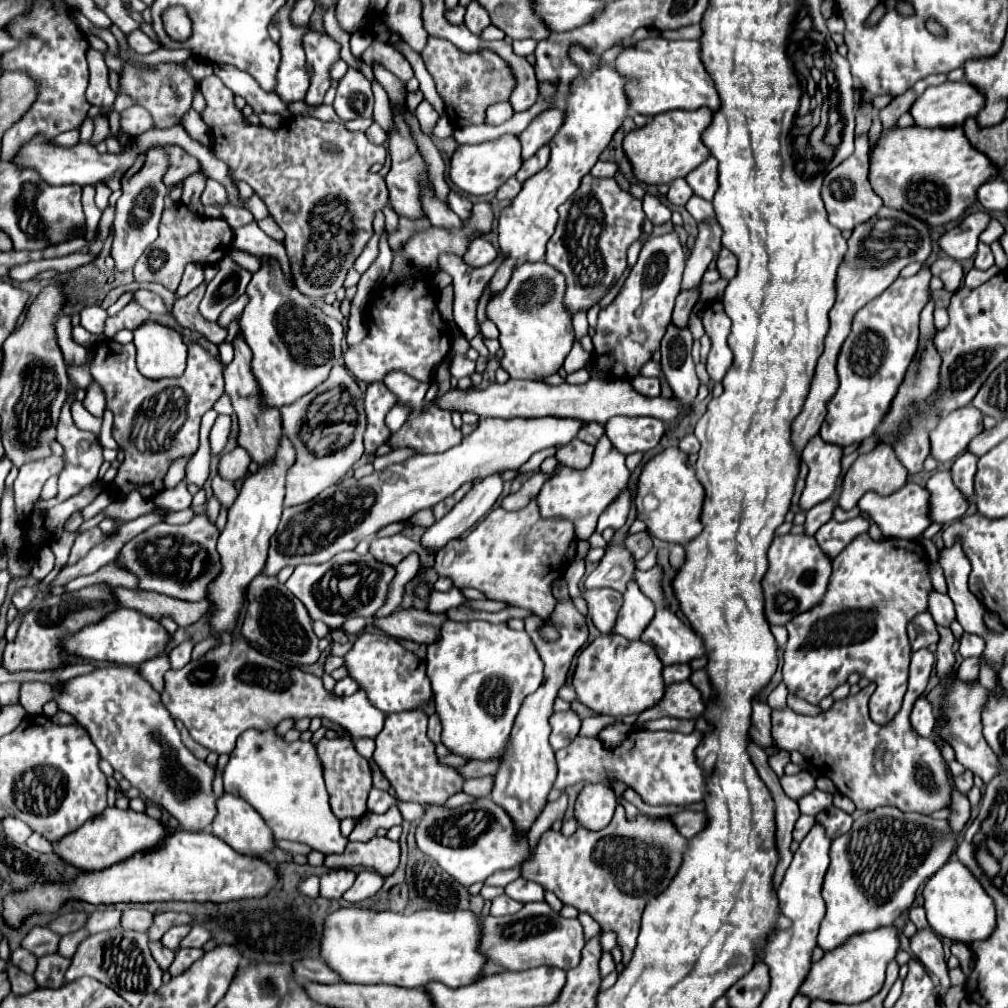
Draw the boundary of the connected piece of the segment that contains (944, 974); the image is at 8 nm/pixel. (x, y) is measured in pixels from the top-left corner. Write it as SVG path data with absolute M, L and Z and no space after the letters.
M930 929L918 931L912 939L910 939L910 947L912 953L918 957L918 961L938 977L938 983L944 991L944 995L950 989L950 977L948 977L948 967L944 961L944 953L942 953L942 943L938 939L938 935Z

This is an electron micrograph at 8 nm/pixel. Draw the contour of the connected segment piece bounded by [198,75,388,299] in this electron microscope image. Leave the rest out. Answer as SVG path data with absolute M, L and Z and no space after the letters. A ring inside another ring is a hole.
M216 75L202 79L198 85L208 103L202 119L212 129L212 135L216 139L214 155L228 163L234 183L246 181L254 189L254 193L260 195L270 215L286 233L284 245L288 251L296 289L312 299L324 299L328 293L336 293L344 285L346 273L354 267L360 251L372 237L372 219L376 211L382 211L388 205L388 189L384 179L378 173L370 171L374 163L384 163L386 149L372 145L364 133L348 131L344 123L326 123L308 115L292 117L280 129L250 125L242 111L236 107L234 93ZM324 143L334 143L340 153L326 153L322 149Z

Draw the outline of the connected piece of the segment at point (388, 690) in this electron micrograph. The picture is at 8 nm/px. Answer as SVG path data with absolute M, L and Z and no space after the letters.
M362 631L344 655L344 667L348 669L348 677L356 679L362 691L368 691L368 701L384 713L420 709L432 697L424 661L412 651L406 651L394 637L384 633Z

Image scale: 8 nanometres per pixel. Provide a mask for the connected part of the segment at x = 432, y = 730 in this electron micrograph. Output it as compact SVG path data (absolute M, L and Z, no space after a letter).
M434 713L434 715L430 715L430 723L428 723L428 737L430 737L436 745L438 745L438 743L442 743L440 733L442 733L442 727L440 727L440 717Z

